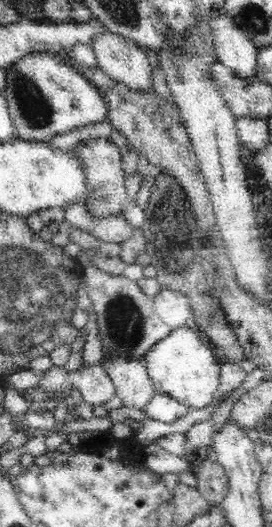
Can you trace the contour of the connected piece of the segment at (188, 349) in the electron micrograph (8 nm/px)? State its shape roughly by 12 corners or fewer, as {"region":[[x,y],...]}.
{"region":[[194,325],[146,354],[157,393],[187,409],[219,391],[220,363]]}

